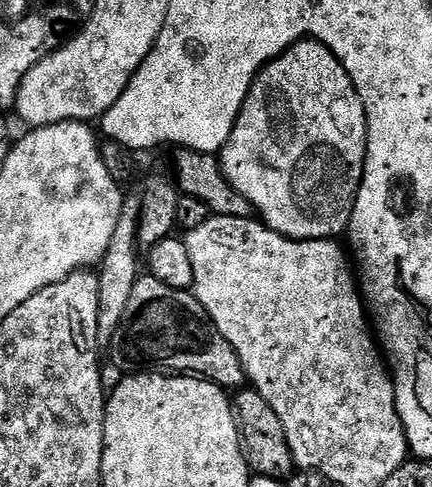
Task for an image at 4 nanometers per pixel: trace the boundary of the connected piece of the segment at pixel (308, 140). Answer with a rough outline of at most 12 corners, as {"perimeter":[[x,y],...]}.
{"perimeter":[[306,38],[262,68],[219,159],[261,223],[353,217],[365,107]]}

